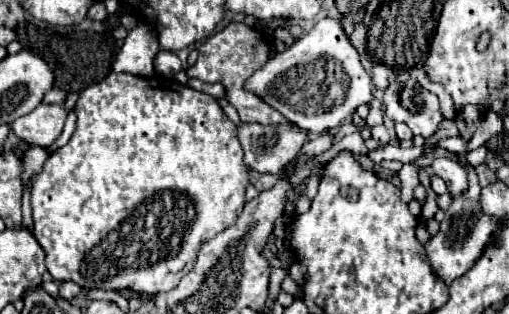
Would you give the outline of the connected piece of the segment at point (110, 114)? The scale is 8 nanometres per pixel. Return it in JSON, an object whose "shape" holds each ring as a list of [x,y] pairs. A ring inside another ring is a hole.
{"shape":[[[109,74],[101,82],[87,86],[81,92],[81,98],[75,106],[77,112],[77,128],[63,148],[55,150],[43,166],[43,172],[35,178],[31,190],[33,204],[33,234],[41,248],[45,250],[45,266],[53,280],[65,282],[71,280],[81,288],[97,288],[97,290],[133,290],[139,294],[159,294],[173,290],[179,280],[193,268],[197,252],[201,244],[209,242],[217,232],[231,226],[243,210],[245,204],[245,186],[249,184],[249,172],[243,164],[243,148],[237,140],[237,126],[225,116],[217,100],[209,94],[197,92],[177,80],[151,76],[141,78],[133,74]],[[193,206],[193,218],[189,218],[187,208]]]}

